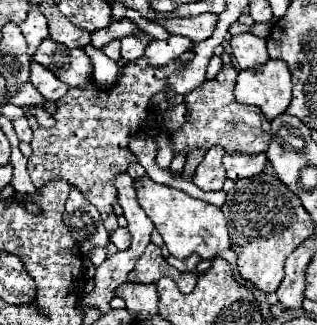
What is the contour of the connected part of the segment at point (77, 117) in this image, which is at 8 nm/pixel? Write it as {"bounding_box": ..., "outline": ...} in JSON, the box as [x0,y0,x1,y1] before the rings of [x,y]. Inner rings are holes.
{"bounding_box":[26,57,184,233],"outline":[[[140,57],[136,61],[130,61],[124,67],[122,79],[110,89],[98,89],[92,83],[90,83],[90,89],[86,89],[86,91],[84,89],[68,89],[68,93],[58,101],[58,109],[54,113],[56,125],[52,129],[40,127],[32,115],[26,115],[32,129],[34,129],[34,139],[30,143],[32,155],[28,159],[28,173],[30,173],[32,183],[40,189],[48,181],[62,179],[62,181],[78,187],[82,191],[82,195],[100,211],[106,231],[108,233],[116,231],[118,223],[116,223],[116,215],[112,211],[112,205],[118,199],[118,193],[114,193],[114,177],[118,173],[124,173],[128,169],[128,165],[132,161],[136,161],[136,157],[128,149],[128,141],[130,141],[132,135],[136,135],[138,131],[144,129],[146,121],[152,121],[152,117],[154,117],[154,109],[150,107],[152,95],[158,93],[158,91],[164,91],[166,89],[166,77],[170,73],[174,73],[176,69],[182,69],[182,65],[184,63],[170,61],[164,67],[152,67],[146,57]]]}

